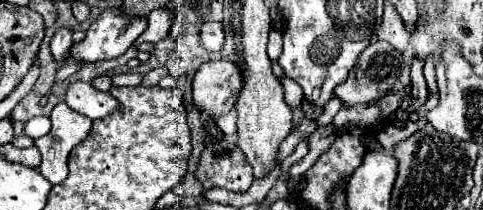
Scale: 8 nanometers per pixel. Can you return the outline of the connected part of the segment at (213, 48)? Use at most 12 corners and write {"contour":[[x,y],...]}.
{"contour":[[221,22],[203,24],[201,48],[219,52],[225,42]]}

